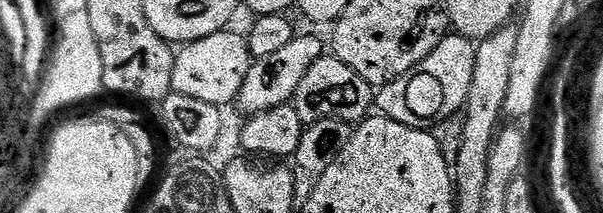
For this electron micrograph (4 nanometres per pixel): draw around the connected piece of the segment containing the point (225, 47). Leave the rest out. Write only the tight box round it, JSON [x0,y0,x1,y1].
[172,30,252,109]

